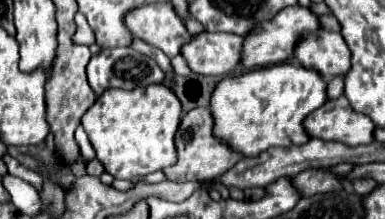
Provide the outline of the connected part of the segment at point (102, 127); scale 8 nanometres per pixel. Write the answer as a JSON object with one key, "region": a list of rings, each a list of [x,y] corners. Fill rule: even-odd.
{"region":[[[162,83],[126,89],[106,89],[84,113],[82,125],[88,133],[96,157],[104,169],[118,179],[144,177],[176,163],[174,135],[182,117],[182,105],[174,91]]]}

